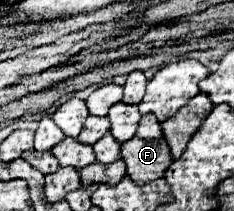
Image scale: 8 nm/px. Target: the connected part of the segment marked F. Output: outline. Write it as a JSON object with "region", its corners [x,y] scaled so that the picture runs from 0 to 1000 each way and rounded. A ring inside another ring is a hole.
{"region":[[[615,540],[581,645],[521,682],[521,758],[547,787],[547,834],[590,882],[701,834],[735,777],[735,730],[658,540]]]}

